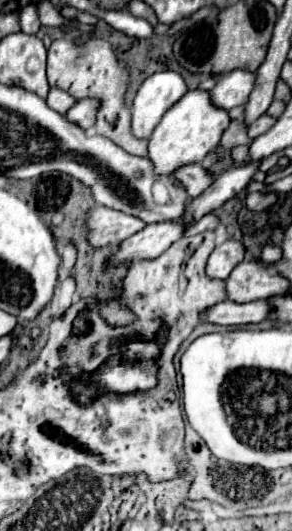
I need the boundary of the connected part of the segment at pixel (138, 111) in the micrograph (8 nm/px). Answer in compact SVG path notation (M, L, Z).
M161 71L149 75L141 83L133 99L133 135L139 139L147 139L165 115L165 111L171 109L185 93L187 85L179 73Z

